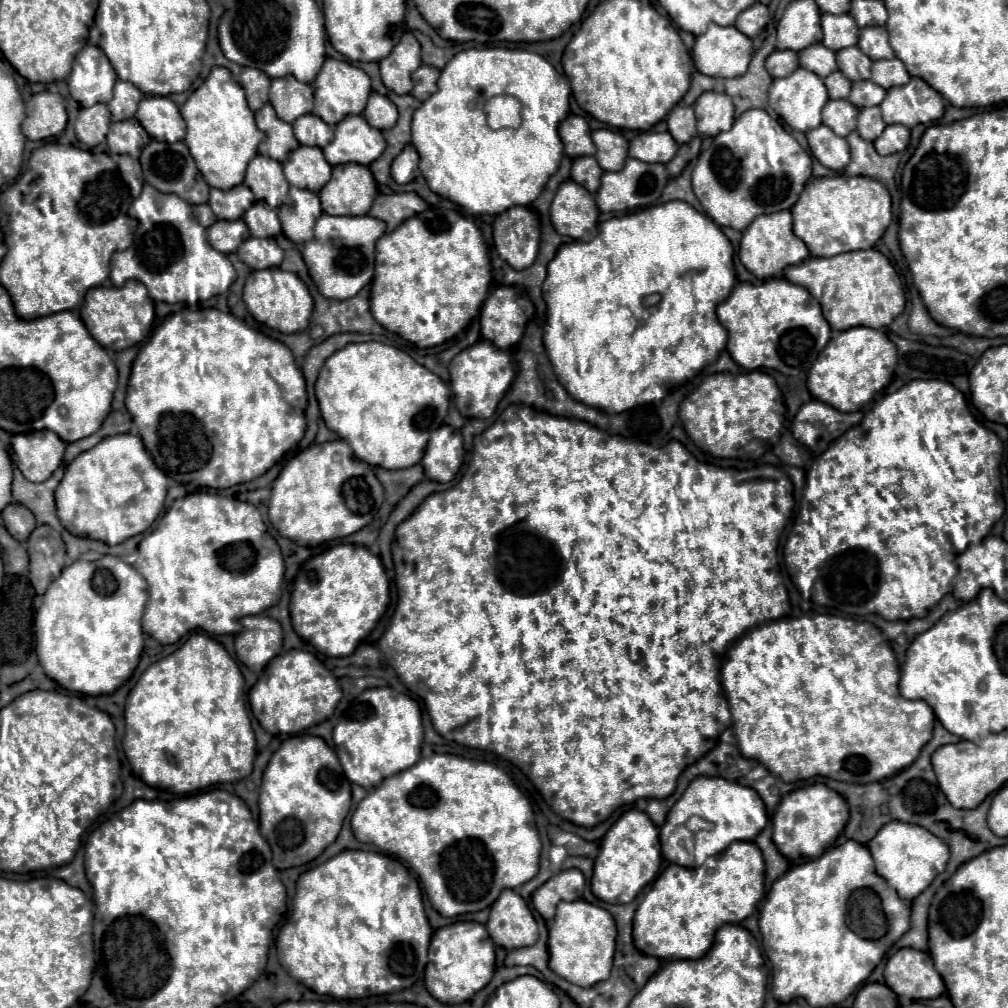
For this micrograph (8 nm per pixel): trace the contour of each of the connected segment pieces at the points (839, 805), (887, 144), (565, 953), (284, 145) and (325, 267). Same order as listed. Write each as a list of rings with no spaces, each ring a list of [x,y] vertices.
[[[815,783],[789,792],[773,816],[773,842],[787,858],[807,856],[817,858],[831,846],[849,820],[849,806],[845,798],[825,784]]]
[[[891,124],[891,126],[885,128],[883,136],[879,136],[879,140],[875,140],[875,150],[881,156],[893,154],[893,152],[901,152],[909,144],[909,134],[911,134],[911,130],[907,126]]]
[[[585,900],[575,902],[561,902],[557,908],[557,916],[547,922],[549,968],[583,988],[589,988],[601,980],[609,978],[613,966],[613,952],[615,952],[615,922],[613,916],[603,910],[601,906],[589,904]]]
[[[265,104],[259,112],[255,112],[257,128],[265,134],[265,140],[259,144],[259,154],[271,156],[273,160],[285,162],[287,156],[299,146],[293,136],[291,124],[283,122],[271,104]]]
[[[321,214],[315,224],[315,238],[301,246],[301,256],[317,290],[331,300],[353,298],[373,280],[375,244],[385,234],[387,224],[373,216],[329,216]]]

